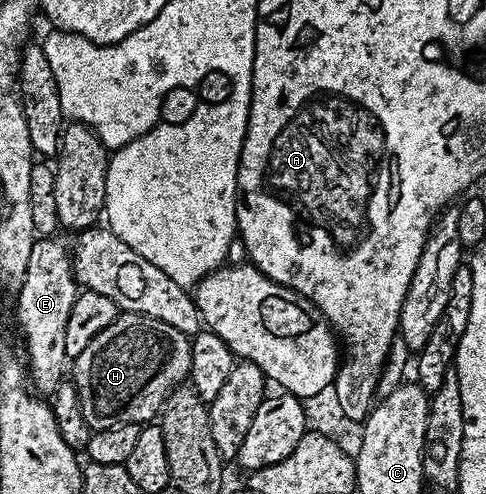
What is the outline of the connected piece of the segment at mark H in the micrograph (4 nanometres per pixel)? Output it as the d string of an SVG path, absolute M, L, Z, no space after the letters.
M119 313L118 318L100 336L96 336L72 360L74 375L72 381L78 393L80 408L84 412L84 420L89 424L91 431L112 428L120 424L150 424L161 415L164 400L172 391L177 390L189 379L192 352L190 351L191 339L187 335L176 332L168 324L160 320L145 318L139 314Z

